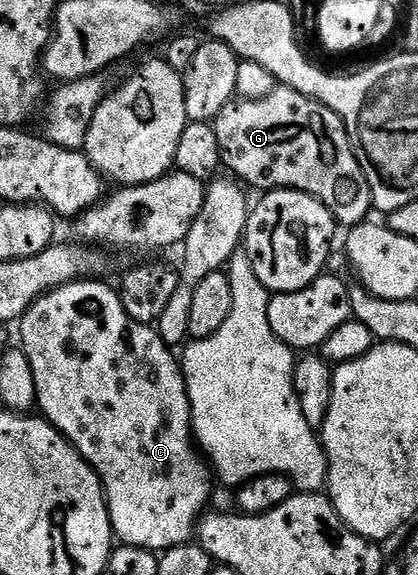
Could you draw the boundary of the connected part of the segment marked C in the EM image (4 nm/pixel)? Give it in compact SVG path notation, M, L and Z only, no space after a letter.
M81 281L79 283L67 283L65 287L56 287L47 291L37 299L30 312L30 320L19 324L19 346L26 353L30 361L30 369L34 369L34 385L36 386L36 402L38 411L43 418L48 420L54 429L66 436L78 449L78 453L87 463L100 474L100 484L104 487L104 498L108 501L108 516L112 522L112 534L125 547L141 547L147 551L163 553L172 547L181 547L189 542L197 534L198 524L205 514L210 500L213 498L214 484L208 480L210 467L202 458L192 434L192 406L188 400L188 384L184 378L182 363L174 356L173 348L162 341L162 337L156 332L155 326L134 321L126 313L119 294L112 291L104 281Z

